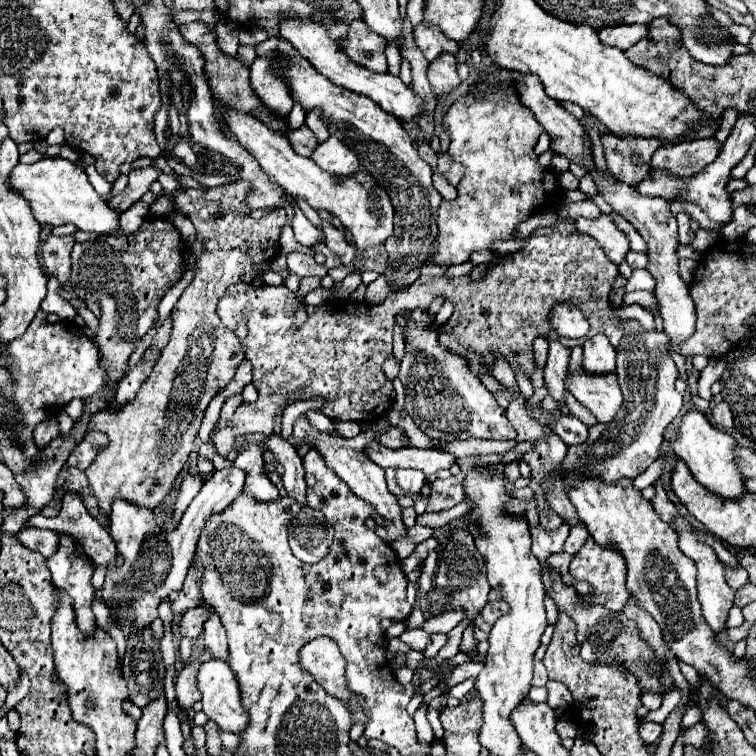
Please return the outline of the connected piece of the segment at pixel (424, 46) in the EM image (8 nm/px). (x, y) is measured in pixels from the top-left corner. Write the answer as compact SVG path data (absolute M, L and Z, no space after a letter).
M424 22L414 28L414 42L422 50L428 62L440 56L440 52L450 52L450 54L458 52L458 44L454 40L448 40L440 28L424 24Z

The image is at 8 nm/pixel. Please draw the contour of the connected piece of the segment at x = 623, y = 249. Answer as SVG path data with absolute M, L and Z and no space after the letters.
M601 213L594 220L580 216L580 218L574 220L574 224L576 224L576 230L578 232L590 234L600 244L600 248L604 250L604 254L614 264L620 264L624 260L626 252L630 250L628 236L616 226L616 222L610 218L610 215Z

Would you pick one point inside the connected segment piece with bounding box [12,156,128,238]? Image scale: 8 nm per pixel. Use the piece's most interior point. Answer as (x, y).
(58, 191)

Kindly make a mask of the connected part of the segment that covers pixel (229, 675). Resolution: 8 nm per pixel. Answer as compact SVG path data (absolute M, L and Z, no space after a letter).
M204 662L198 672L198 688L202 694L204 712L224 732L240 734L248 728L250 716L244 710L238 680L226 662Z

